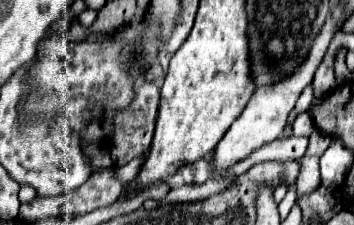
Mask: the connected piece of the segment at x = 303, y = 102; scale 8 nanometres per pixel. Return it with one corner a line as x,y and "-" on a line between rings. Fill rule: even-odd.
311,83
300,94
294,109
292,110
292,112
290,113
290,115
287,119
287,122
293,125
296,116
298,116
298,114
301,114
302,112
306,112
308,110
310,103
314,97
315,96
313,93
313,86

